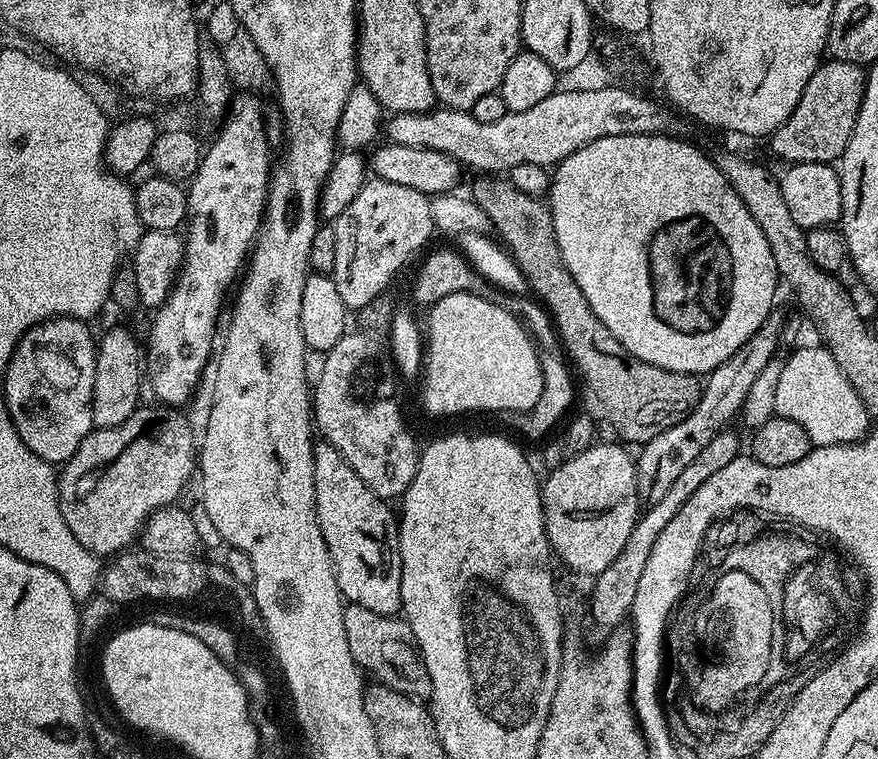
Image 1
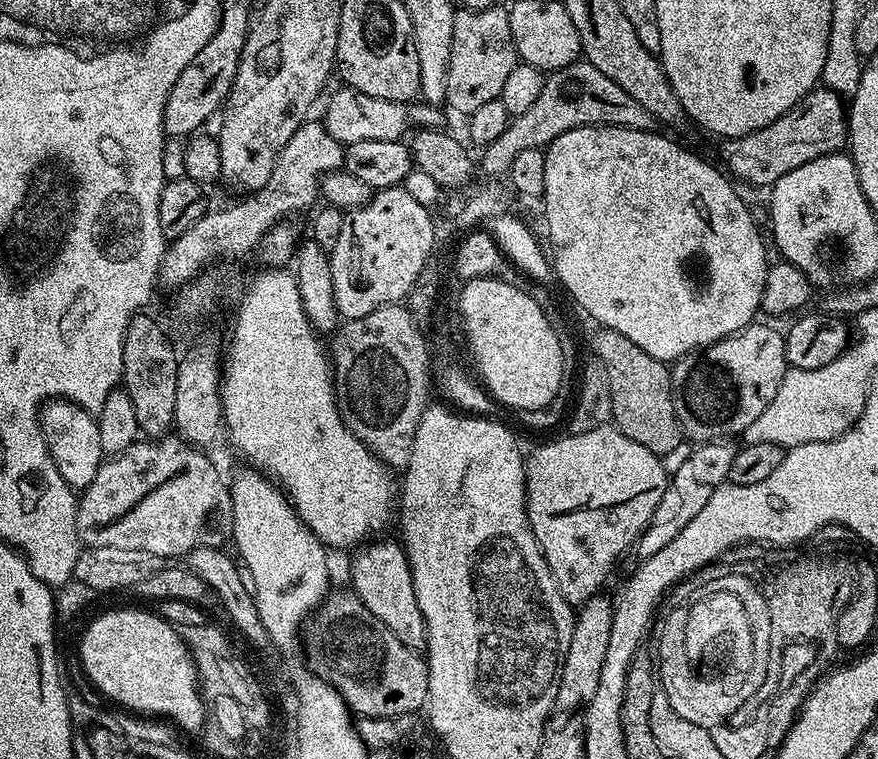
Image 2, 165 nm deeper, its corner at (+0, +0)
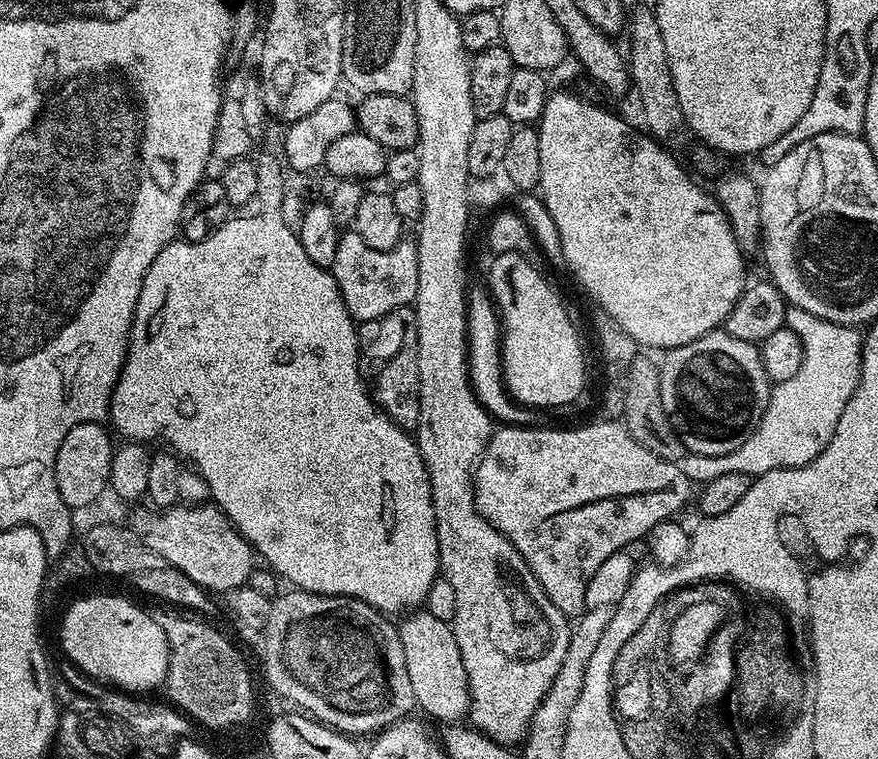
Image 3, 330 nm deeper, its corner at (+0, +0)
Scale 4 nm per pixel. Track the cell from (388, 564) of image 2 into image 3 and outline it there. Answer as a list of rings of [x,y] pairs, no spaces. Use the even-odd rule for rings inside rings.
[[[413,611],[398,624],[402,650],[406,654],[406,670],[414,686],[416,708],[424,711],[425,717],[433,716],[443,722],[463,721],[472,707],[472,695],[468,689],[466,666],[462,664],[462,650],[458,650],[451,623],[432,612],[424,611]]]

